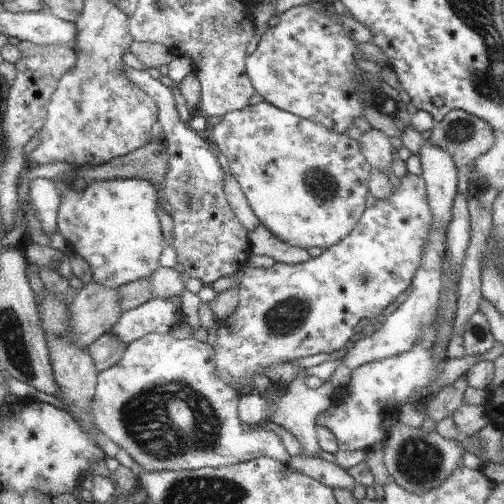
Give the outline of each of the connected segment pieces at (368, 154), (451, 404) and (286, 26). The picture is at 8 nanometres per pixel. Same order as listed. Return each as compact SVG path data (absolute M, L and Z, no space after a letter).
M376 129L368 130L362 134L359 144L371 169L378 169L383 173L389 172L396 155L393 154L392 144L386 134Z
M465 376L458 378L456 383L444 386L434 398L425 404L426 417L434 424L450 418L463 404L464 392L467 388Z
M312 3L303 6L294 6L280 14L276 26L268 28L261 36L256 50L245 59L245 70L254 92L260 94L265 102L275 108L290 112L299 118L312 120L328 130L338 134L346 134L352 126L356 126L357 118L362 118L364 102L360 96L358 83L355 80L361 77L356 60L364 59L358 48L359 43L350 38L343 30L343 20L340 14L321 12L316 10Z

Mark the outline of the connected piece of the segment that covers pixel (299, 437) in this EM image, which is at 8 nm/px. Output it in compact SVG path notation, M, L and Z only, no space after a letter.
M305 374L297 376L286 385L284 397L278 398L274 402L260 396L256 391L246 395L241 394L238 404L238 418L251 428L262 427L263 424L271 422L284 427L302 445L303 456L319 458L321 448L318 446L318 438L316 438L316 416L320 412L324 412L334 402L335 390L328 381L324 381L317 390L311 390L306 385L307 377Z

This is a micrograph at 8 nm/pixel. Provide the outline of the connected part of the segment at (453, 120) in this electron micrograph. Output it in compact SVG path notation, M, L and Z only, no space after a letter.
M450 110L440 122L434 124L432 130L425 133L425 139L430 140L434 146L442 148L444 152L448 152L452 156L458 172L458 193L468 197L470 168L472 168L474 160L480 154L486 154L486 150L490 150L490 144L494 142L494 134L490 132L490 126L462 110Z

